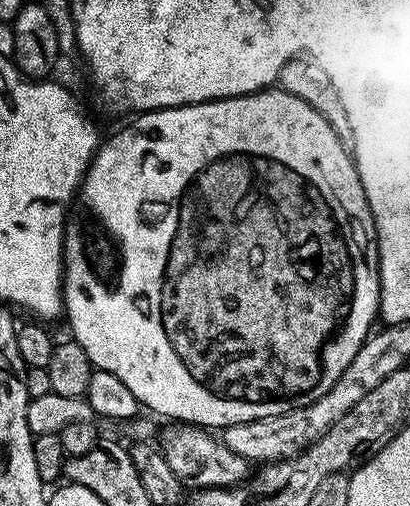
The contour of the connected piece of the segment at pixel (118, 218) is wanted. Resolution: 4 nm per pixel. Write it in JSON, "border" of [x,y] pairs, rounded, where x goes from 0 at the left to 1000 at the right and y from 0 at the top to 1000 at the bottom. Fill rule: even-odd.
{"border":[[[654,176],[654,178],[646,178],[646,180],[620,180],[620,182],[617,182],[617,184],[607,184],[607,186],[605,186],[605,188],[580,188],[580,190],[578,190],[578,192],[559,192],[559,194],[556,194],[556,196],[522,196],[522,198],[520,198],[520,200],[510,200],[510,202],[507,202],[507,204],[466,204],[466,206],[463,206],[463,208],[461,208],[461,209],[459,209],[459,211],[398,211],[398,213],[393,213],[393,217],[388,217],[388,219],[354,219],[354,221],[346,221],[346,223],[339,223],[339,225],[332,225],[332,227],[329,227],[329,229],[327,229],[327,233],[322,233],[322,235],[329,235],[329,237],[324,237],[324,239],[322,239],[322,243],[320,243],[320,245],[315,245],[315,247],[312,247],[312,251],[300,251],[300,253],[295,253],[295,255],[293,255],[293,259],[290,259],[290,261],[285,261],[285,263],[283,263],[283,267],[280,267],[280,269],[276,269],[276,271],[273,271],[273,275],[261,275],[261,273],[254,273],[254,275],[251,275],[251,277],[249,277],[249,281],[244,281],[244,287],[241,287],[241,294],[239,294],[239,298],[234,298],[234,300],[232,300],[232,306],[229,306],[229,310],[224,310],[224,312],[222,312],[222,328],[220,328],[220,330],[215,330],[215,332],[212,332],[212,342],[210,342],[210,346],[205,346],[205,348],[202,348],[202,360],[200,360],[200,364],[198,364],[198,368],[195,368],[195,370],[193,370],[193,372],[190,372],[190,377],[188,377],[188,403],[190,403],[190,401],[193,401],[193,411],[188,411],[188,413],[185,413],[185,417],[183,417],[183,435],[178,435],[178,437],[176,437],[176,441],[173,441],[173,435],[171,435],[171,439],[166,439],[166,441],[163,441],[163,443],[161,443],[161,449],[159,449],[159,455],[156,455],[156,460],[154,460],[154,611],[156,611],[156,617],[159,617],[159,630],[166,630],[166,634],[168,634],[168,636],[173,636],[173,654],[176,654],[176,658],[178,658],[178,660],[183,660],[183,662],[176,662],[176,664],[178,664],[178,670],[180,670],[180,676],[185,676],[185,678],[193,678],[193,680],[195,680],[195,682],[198,682],[198,690],[207,690],[207,698],[210,698],[210,700],[212,700],[212,704],[215,704],[215,706],[217,706],[217,713],[220,713],[220,715],[222,715],[222,721],[224,721],[224,727],[232,727],[232,729],[239,729],[239,731],[246,731],[246,733],[263,733],[263,735],[266,735],[266,737],[276,737],[276,745],[295,745],[295,753],[305,753],[305,761],[315,761],[315,777],[324,777],[324,785],[334,785],[334,787],[337,787],[337,789],[339,789],[339,794],[341,794],[341,798],[346,798],[346,802],[349,802],[349,804],[351,804],[351,806],[356,806],[356,810],[359,810],[359,804],[361,804],[361,808],[363,808],[363,810],[368,810],[368,812],[380,812],[380,816],[383,816],[383,818],[388,818],[388,820],[410,820],[410,824],[412,824],[412,826],[417,826],[417,828],[410,828],[410,830],[417,830],[417,832],[434,832],[434,834],[439,834],[439,836],[454,836],[454,838],[459,838],[459,840],[473,840],[473,842],[478,842],[478,844],[493,844],[493,846],[498,846],[498,848],[522,848],[522,846],[520,846],[520,844],[527,844],[527,848],[541,848],[541,846],[546,846],[546,844],[556,844],[556,842],[559,842],[559,840],[578,840],[578,838],[580,838],[580,836],[595,836],[595,834],[598,834],[598,832],[627,832],[627,830],[629,830],[629,828],[634,828],[634,826],[637,826],[637,824],[676,824],[676,816],[705,816],[705,814],[707,814],[707,812],[712,812],[712,810],[715,810],[715,808],[724,808],[724,806],[727,806],[727,804],[741,804],[741,802],[744,802],[744,800],[754,800],[754,798],[756,798],[756,796],[761,796],[761,794],[763,794],[763,792],[773,792],[773,791],[776,791],[776,789],[780,789],[780,787],[783,787],[783,785],[793,785],[793,777],[802,777],[802,769],[812,769],[812,761],[815,761],[815,759],[817,759],[817,755],[820,755],[820,753],[822,753],[822,745],[832,745],[832,737],[841,737],[841,729],[851,729],[851,713],[861,713],[861,706],[871,706],[871,690],[880,690],[880,682],[883,682],[883,680],[885,680],[885,676],[890,676],[890,674],[893,674],[893,672],[895,672],[895,664],[898,664],[898,662],[902,662],[902,660],[907,660],[907,654],[910,654],[910,644],[907,644],[907,646],[905,646],[905,636],[910,636],[910,634],[912,634],[912,636],[917,636],[917,630],[920,630],[920,625],[922,625],[922,621],[924,621],[924,486],[922,486],[922,484],[920,484],[920,476],[917,476],[917,474],[915,474],[915,439],[912,439],[912,437],[910,437],[910,429],[907,429],[907,427],[905,427],[905,415],[902,415],[902,413],[900,413],[900,405],[898,405],[898,403],[895,403],[895,391],[893,391],[893,389],[890,389],[890,374],[888,374],[888,372],[885,372],[885,368],[883,368],[883,366],[880,366],[880,358],[878,358],[878,356],[876,356],[876,344],[873,344],[873,342],[871,342],[871,334],[868,334],[868,332],[866,332],[866,318],[863,318],[863,312],[861,312],[861,306],[859,306],[859,300],[856,300],[856,298],[854,298],[854,296],[849,296],[849,292],[846,292],[846,291],[844,291],[844,289],[841,289],[841,285],[837,285],[837,281],[832,281],[832,277],[829,277],[829,275],[824,275],[824,271],[820,271],[820,267],[817,267],[817,259],[815,259],[815,255],[810,255],[810,253],[807,253],[807,249],[805,249],[805,247],[802,247],[802,239],[793,239],[793,231],[783,231],[783,223],[773,223],[773,215],[763,215],[763,208],[744,208],[744,200],[734,200],[734,192],[715,192],[715,184],[695,184],[695,182],[693,182],[693,180],[685,180],[685,178],[678,178],[678,176]]]}

